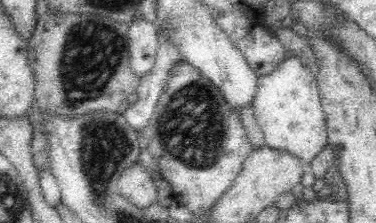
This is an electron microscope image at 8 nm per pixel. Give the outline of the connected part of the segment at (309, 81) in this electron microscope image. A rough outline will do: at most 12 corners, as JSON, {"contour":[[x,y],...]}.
{"contour":[[285,57],[251,104],[265,145],[310,165],[328,145],[315,76]]}

